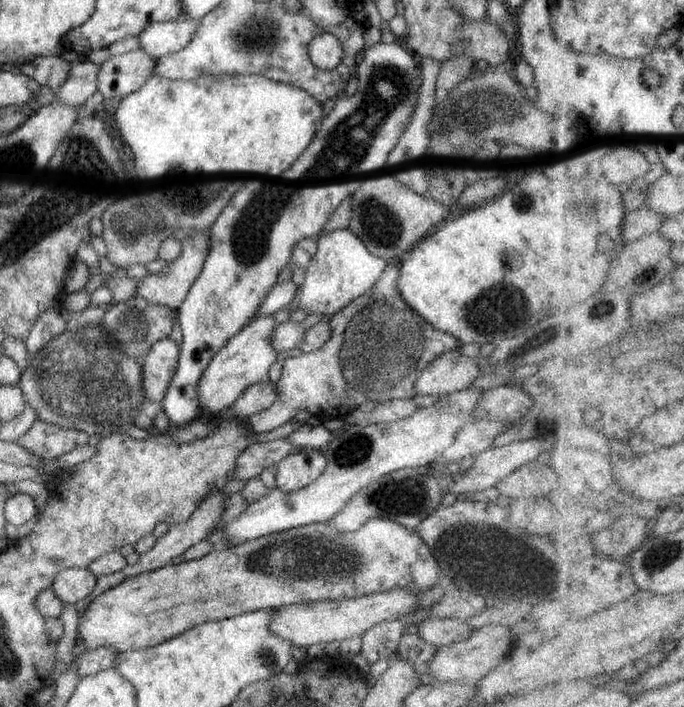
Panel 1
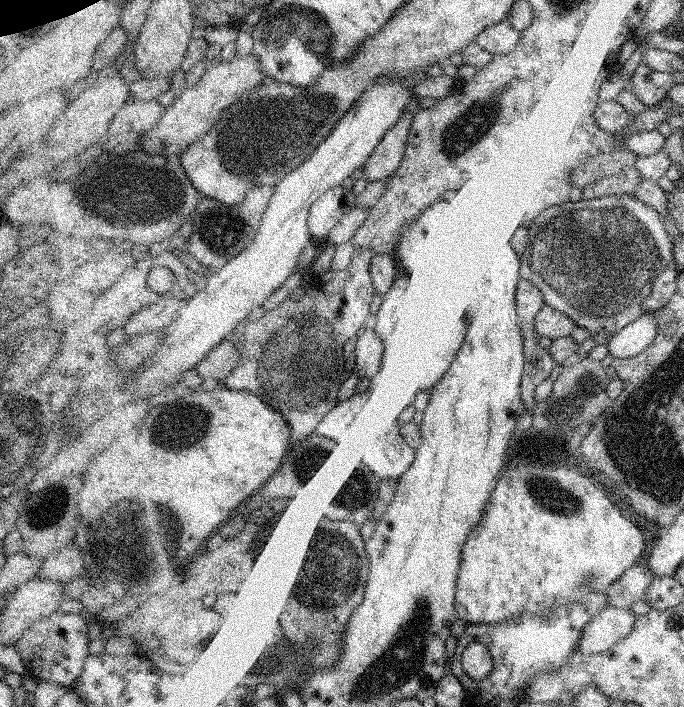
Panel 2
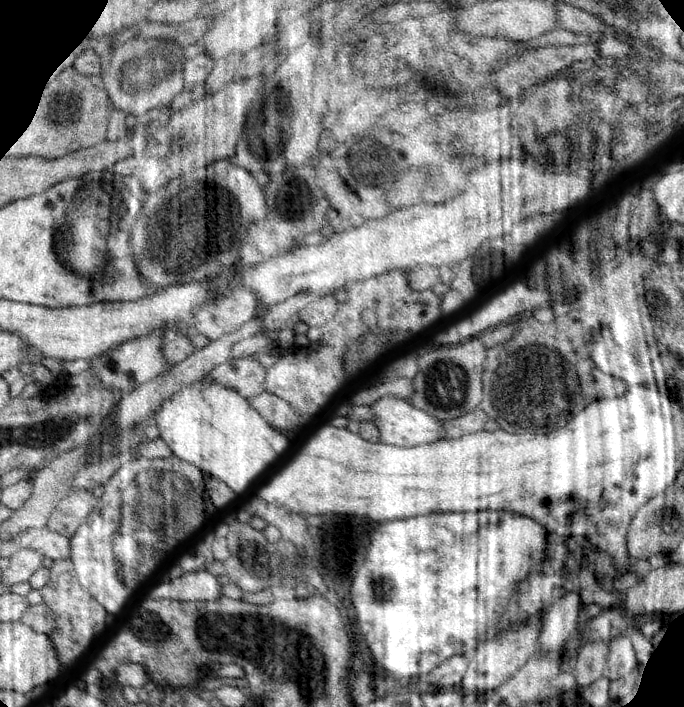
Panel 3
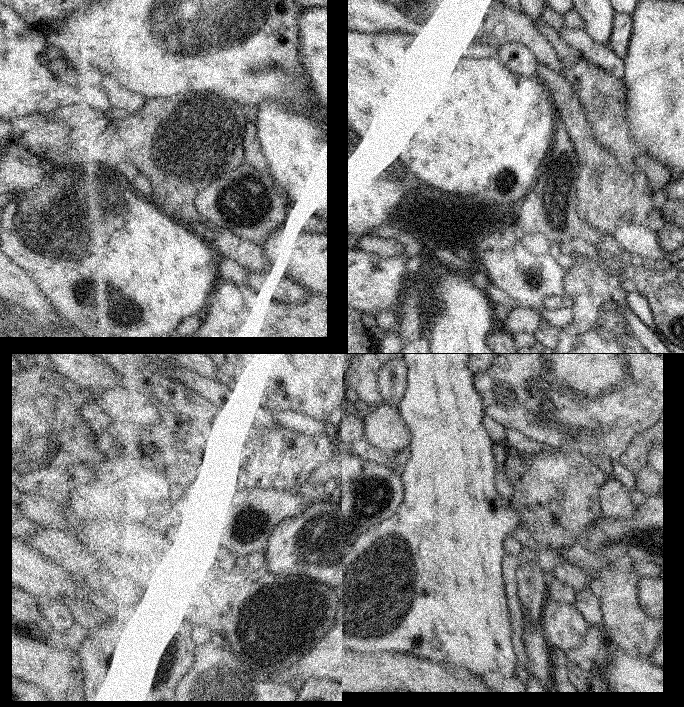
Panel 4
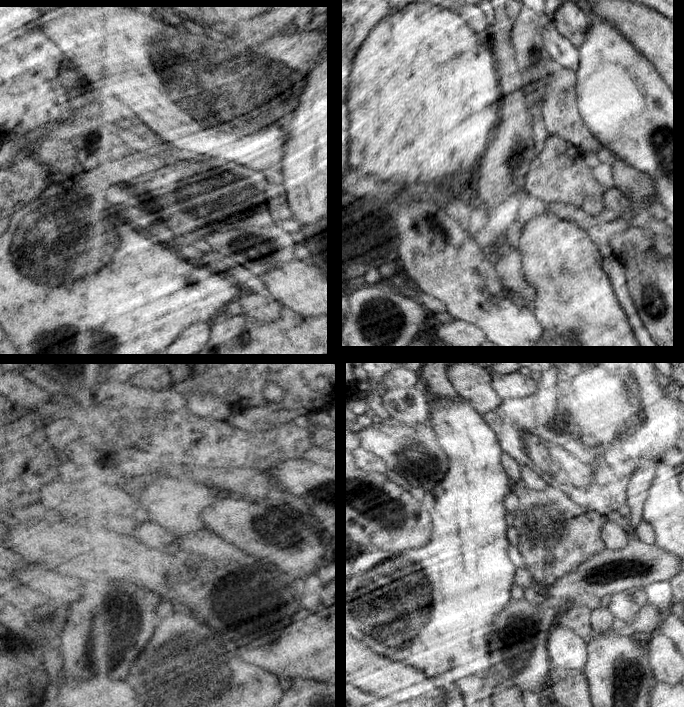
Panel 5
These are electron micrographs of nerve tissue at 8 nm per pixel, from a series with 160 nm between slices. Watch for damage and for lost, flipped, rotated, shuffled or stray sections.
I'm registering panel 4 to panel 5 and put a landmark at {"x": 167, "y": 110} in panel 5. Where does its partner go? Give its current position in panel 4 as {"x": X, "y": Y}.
{"x": 142, "y": 68}

